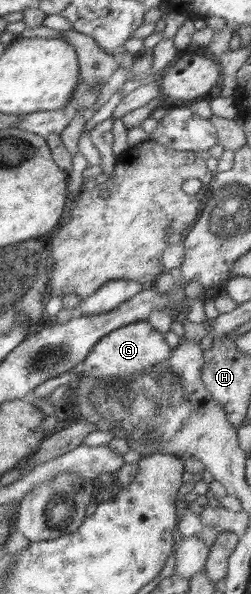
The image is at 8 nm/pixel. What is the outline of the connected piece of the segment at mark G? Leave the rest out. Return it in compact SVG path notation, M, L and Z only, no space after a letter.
M146 320L136 321L106 333L100 338L88 356L80 363L79 373L82 377L94 381L123 379L128 373L138 372L146 367L170 358L172 348L168 346L164 335L156 331Z

